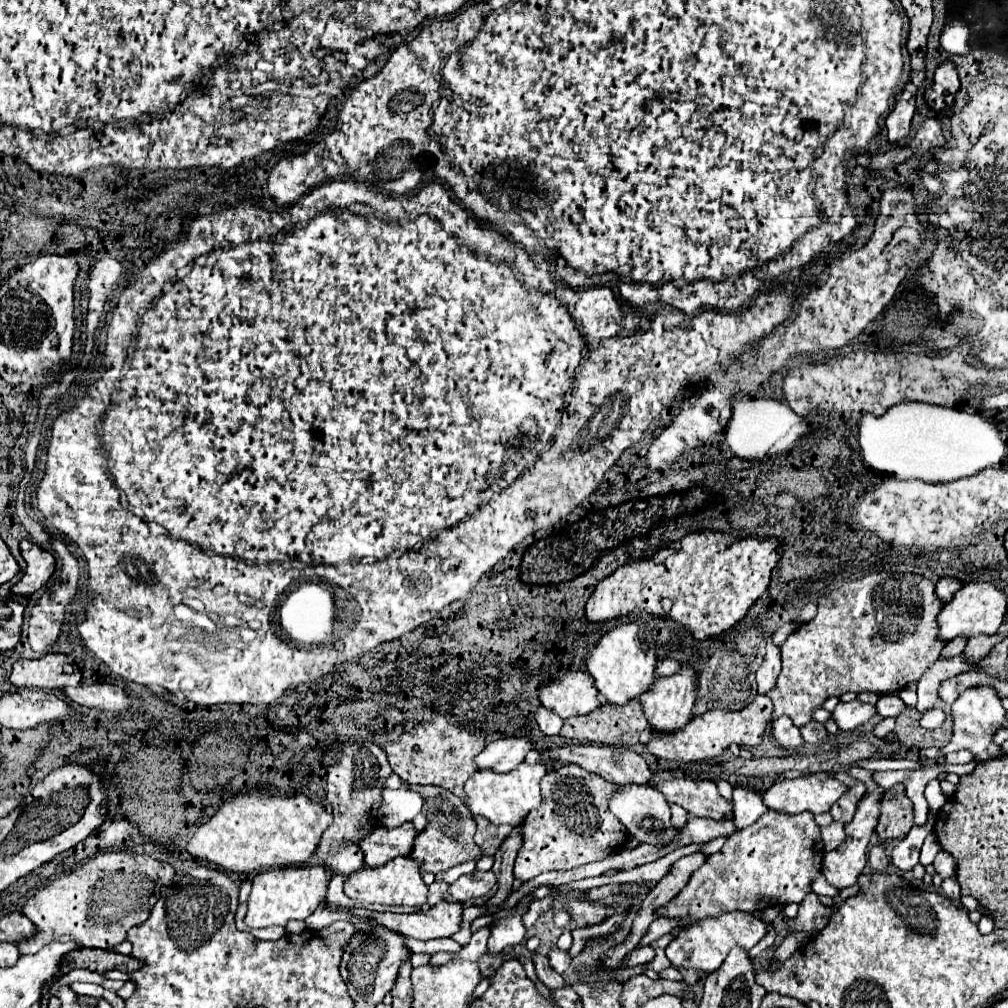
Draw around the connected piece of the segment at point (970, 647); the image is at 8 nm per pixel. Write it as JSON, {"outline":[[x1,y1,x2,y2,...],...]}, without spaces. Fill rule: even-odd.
{"outline":[[986,635,972,637,972,639,968,639,968,645,966,645,966,649,964,649,962,655,964,655,970,663,976,663,976,661,980,661,982,657,986,657,988,651,992,649,992,645,998,643,1000,639,1002,639,1002,637,998,637,998,635,992,635,992,637,986,637]]}

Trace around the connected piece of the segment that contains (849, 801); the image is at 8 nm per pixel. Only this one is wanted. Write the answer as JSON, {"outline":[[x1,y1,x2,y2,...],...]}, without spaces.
{"outline":[[836,773,836,775,832,775,832,777,844,781,846,787,848,787,848,791,832,805,830,813,832,813,834,821,850,823,852,817,854,817,854,811,856,811,856,805,858,805,858,801,860,801,860,797,864,797,864,793,866,793,866,787,864,787,864,783,854,781,854,779,850,779,848,775,844,775,844,773]]}

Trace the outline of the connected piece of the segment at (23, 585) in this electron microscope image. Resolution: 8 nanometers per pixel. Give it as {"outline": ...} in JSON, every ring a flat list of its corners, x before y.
{"outline":[[30,541,20,543,20,553,28,563,28,569,26,569,26,575,12,587,12,591,16,595,32,595,48,583,48,579,56,569,56,559,48,551,44,551,42,547]]}

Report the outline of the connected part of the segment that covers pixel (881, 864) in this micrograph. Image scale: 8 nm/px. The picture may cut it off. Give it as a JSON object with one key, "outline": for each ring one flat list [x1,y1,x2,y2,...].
{"outline":[[878,843,876,847,872,847,872,849,870,849,870,853,868,853,868,863,870,863,870,867,872,867,872,869,876,869,876,871,886,871,886,869,888,869,890,859,886,857,884,847,882,847,880,843]]}

